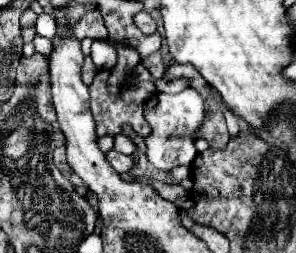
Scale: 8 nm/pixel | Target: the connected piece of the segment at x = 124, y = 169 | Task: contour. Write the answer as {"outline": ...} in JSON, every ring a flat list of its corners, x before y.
{"outline":[[138,147,132,156,124,156,124,154,116,152,116,150,110,150,110,152,106,152,106,160,112,164,112,168,114,168,118,174,128,174,128,172,132,172,132,168,134,168,132,157,136,158,139,155]]}

